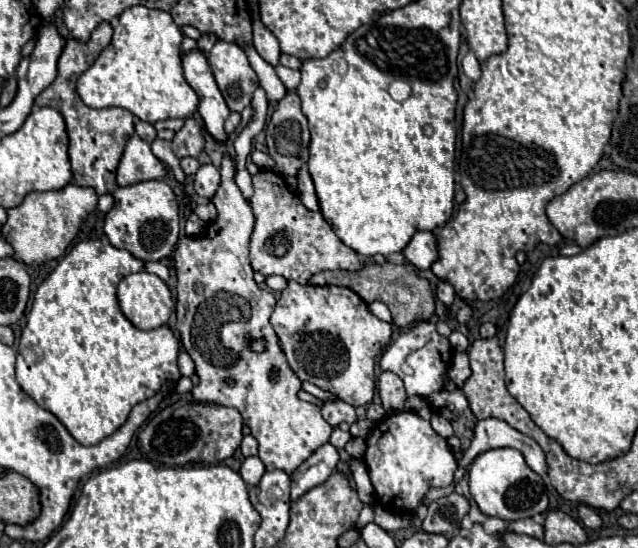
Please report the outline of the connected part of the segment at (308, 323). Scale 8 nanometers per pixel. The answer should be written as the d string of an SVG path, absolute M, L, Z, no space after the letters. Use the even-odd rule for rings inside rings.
M288 282L270 318L270 324L282 344L290 368L302 382L316 384L322 390L336 394L340 400L344 400L354 408L366 406L372 400L376 388L376 376L374 376L376 356L380 356L380 352L390 344L392 324L374 318L374 314L368 312L368 304L356 292L340 286L312 286L312 284L302 286L298 282Z

